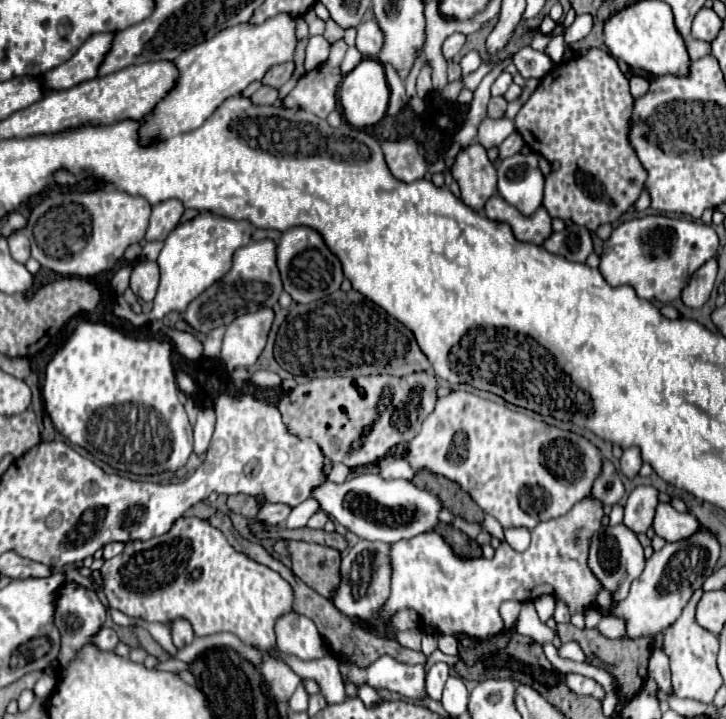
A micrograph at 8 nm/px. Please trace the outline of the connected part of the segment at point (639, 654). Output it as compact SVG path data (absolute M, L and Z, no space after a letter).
M559 623L557 635L559 635L561 643L577 641L593 665L607 669L607 671L623 669L623 673L613 673L619 679L619 693L617 695L621 699L631 699L643 687L643 681L647 679L647 661L651 657L651 643L653 643L651 637L643 635L637 639L615 639L613 641L613 639L607 639L605 635L601 635L599 629L577 629L573 623Z

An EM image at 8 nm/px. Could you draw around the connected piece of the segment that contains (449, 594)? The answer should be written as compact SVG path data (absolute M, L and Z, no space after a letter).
M587 497L585 501L579 501L565 517L557 517L553 521L545 521L537 525L531 531L531 545L523 553L513 551L503 541L497 547L493 559L459 557L439 533L427 533L421 537L413 537L409 541L399 541L397 545L391 545L393 581L391 581L389 601L385 603L381 613L381 621L389 621L389 617L399 609L415 609L425 627L433 627L439 633L447 633L447 635L463 633L479 639L479 637L497 635L505 629L505 623L499 615L499 605L507 599L525 603L525 601L535 601L541 595L555 595L557 599L563 599L569 605L571 613L579 613L579 611L585 613L589 607L599 609L595 605L595 595L601 589L601 585L597 585L597 579L593 577L593 573L589 573L587 551L589 551L589 537L601 527L601 519L603 519L601 501Z

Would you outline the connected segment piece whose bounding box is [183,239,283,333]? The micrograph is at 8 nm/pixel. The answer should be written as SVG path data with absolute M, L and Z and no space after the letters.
M271 239L253 241L235 251L231 271L223 279L213 283L207 291L203 291L197 299L193 299L189 303L189 307L183 311L183 319L195 331L209 333L215 327L233 323L239 309L241 309L241 313L255 313L265 305L273 307L277 303L281 291L283 291L283 285L281 285L279 269L275 263L275 243Z

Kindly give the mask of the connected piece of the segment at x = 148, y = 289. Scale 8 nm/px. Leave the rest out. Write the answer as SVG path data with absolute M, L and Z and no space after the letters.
M139 261L131 273L131 289L137 299L151 303L159 287L159 267L151 261Z

